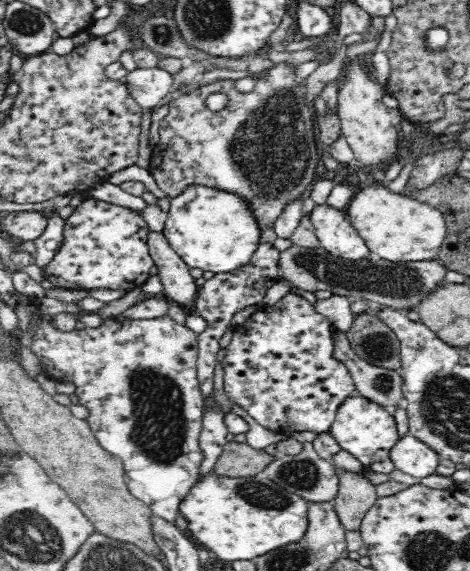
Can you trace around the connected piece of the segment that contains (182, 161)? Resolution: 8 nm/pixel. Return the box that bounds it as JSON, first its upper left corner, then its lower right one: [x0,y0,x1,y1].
[148,61,319,230]

